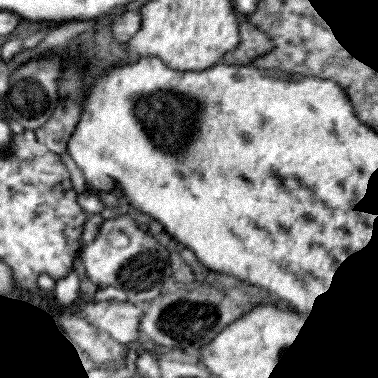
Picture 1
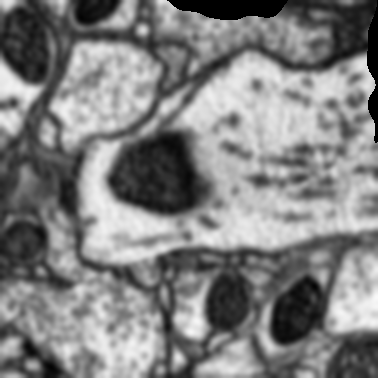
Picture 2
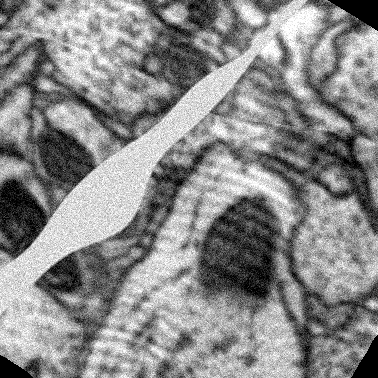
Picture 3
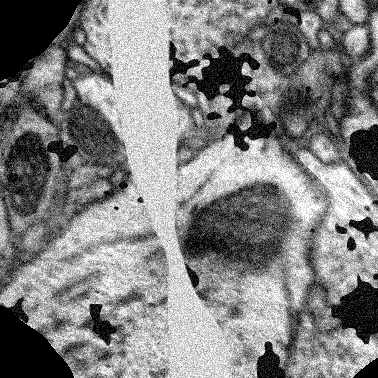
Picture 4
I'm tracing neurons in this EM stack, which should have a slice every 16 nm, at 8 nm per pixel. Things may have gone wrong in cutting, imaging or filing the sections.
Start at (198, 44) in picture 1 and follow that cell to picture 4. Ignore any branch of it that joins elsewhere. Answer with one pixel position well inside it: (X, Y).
(369, 256)

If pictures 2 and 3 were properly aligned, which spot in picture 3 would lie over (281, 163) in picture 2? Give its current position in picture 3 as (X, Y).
(189, 366)

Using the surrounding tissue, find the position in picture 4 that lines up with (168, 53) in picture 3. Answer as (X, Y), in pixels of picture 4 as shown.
(273, 28)

